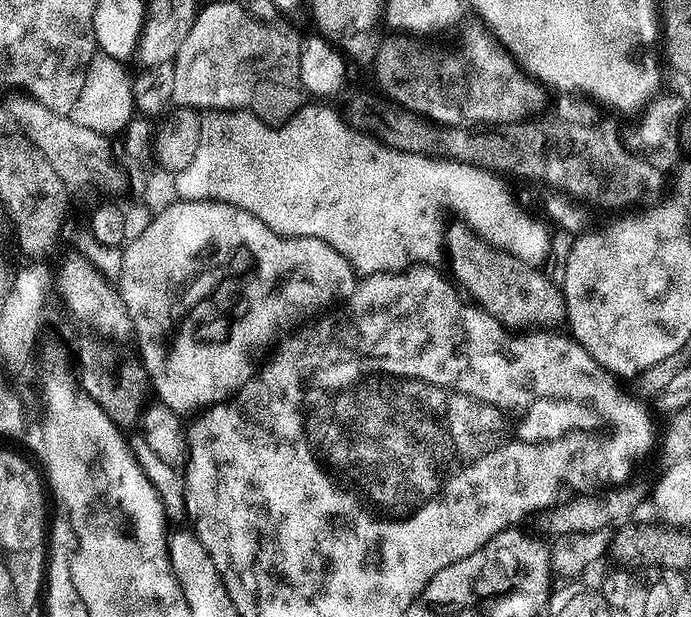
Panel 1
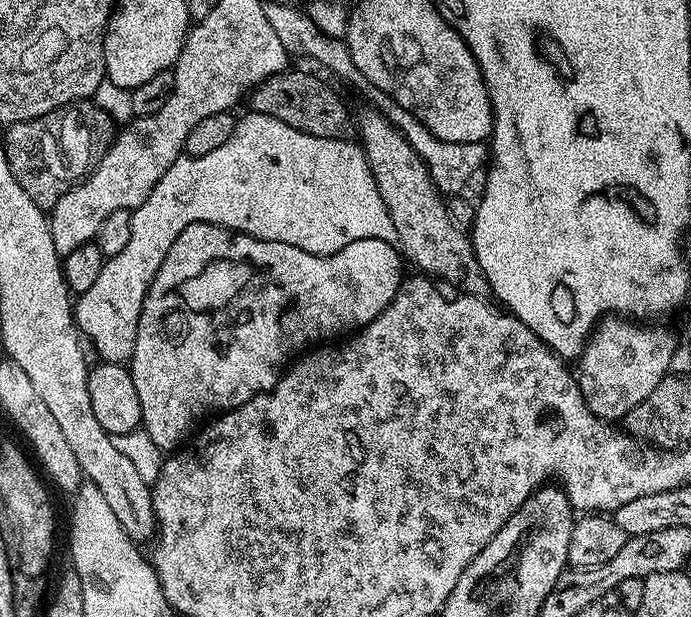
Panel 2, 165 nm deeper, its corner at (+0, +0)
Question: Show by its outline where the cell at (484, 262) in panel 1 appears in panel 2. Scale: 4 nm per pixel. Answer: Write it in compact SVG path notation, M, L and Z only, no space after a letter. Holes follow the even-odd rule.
M364 106L360 116L355 117L354 128L360 137L358 143L364 149L364 157L368 160L370 170L374 174L374 182L378 186L378 194L382 194L382 202L386 202L386 210L390 214L390 222L394 222L396 231L395 243L402 253L405 261L413 260L417 264L421 273L435 278L437 281L445 280L448 284L460 288L461 293L481 298L489 295L488 283L478 266L478 258L472 249L472 237L467 231L464 232L452 221L452 216L448 213L448 208L443 204L442 196L434 182L431 174L410 144L399 130L390 123L376 108Z

